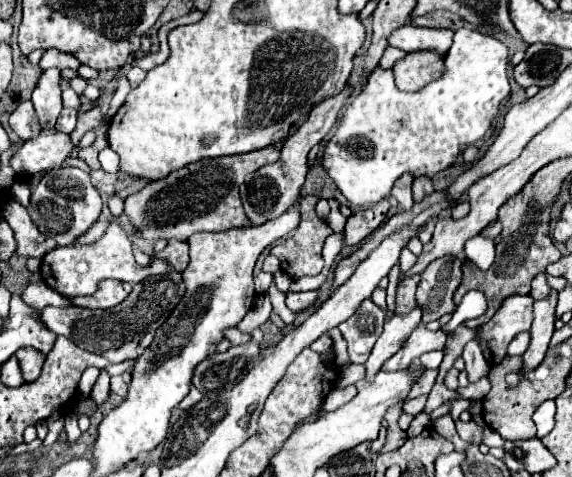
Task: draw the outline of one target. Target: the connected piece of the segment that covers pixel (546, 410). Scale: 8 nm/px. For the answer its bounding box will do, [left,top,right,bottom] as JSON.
[532,402,556,438]

